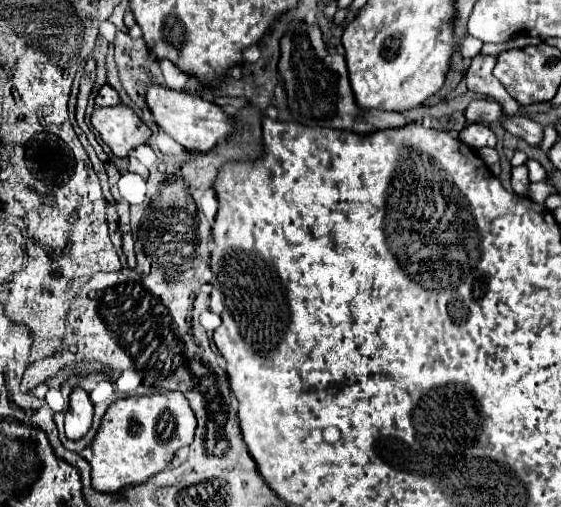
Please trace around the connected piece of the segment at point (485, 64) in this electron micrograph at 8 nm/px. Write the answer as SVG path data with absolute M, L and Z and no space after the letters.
M478 54L476 58L472 58L470 68L466 70L468 90L484 94L488 98L494 98L498 102L502 100L502 106L506 106L506 112L508 114L516 114L520 106L514 104L514 100L510 98L510 94L494 78L494 74L492 74L494 64L496 64L496 56L482 56L482 54Z

